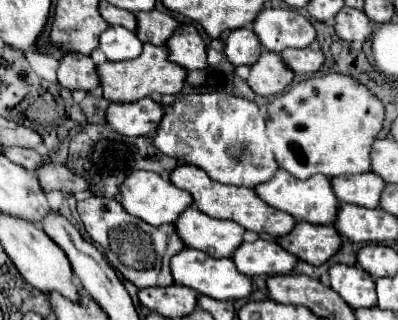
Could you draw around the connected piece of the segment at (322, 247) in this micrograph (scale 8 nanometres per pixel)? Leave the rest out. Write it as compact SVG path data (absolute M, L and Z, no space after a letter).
M298 222L290 234L274 240L300 260L314 266L330 260L342 246L342 236L334 226L316 226L308 222Z

